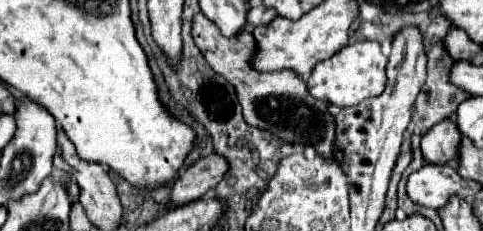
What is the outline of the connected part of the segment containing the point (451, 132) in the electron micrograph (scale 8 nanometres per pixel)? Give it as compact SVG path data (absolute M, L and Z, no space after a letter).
M442 120L440 124L434 124L424 136L422 136L422 154L430 164L446 164L454 158L458 158L458 148L462 142L462 134L458 132L458 126L452 120Z

